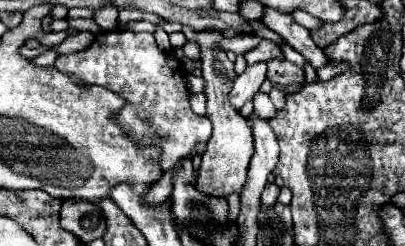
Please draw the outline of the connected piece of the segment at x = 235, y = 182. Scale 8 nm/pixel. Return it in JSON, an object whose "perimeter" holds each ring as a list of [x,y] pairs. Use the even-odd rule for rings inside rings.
{"perimeter":[[[183,27],[183,33],[189,41],[197,41],[201,45],[201,71],[203,71],[203,81],[205,81],[203,93],[207,97],[207,117],[213,123],[213,135],[207,143],[207,151],[203,153],[197,189],[213,197],[227,197],[231,193],[239,195],[247,183],[247,169],[253,157],[253,135],[251,135],[247,117],[235,111],[229,103],[229,91],[235,81],[233,61],[229,61],[227,55],[219,49],[219,41],[223,39],[219,31],[195,33],[191,27]]]}

